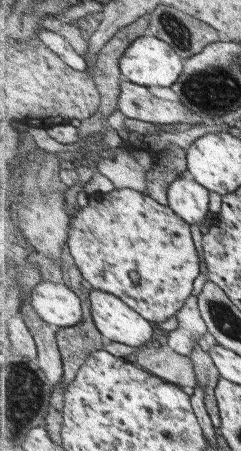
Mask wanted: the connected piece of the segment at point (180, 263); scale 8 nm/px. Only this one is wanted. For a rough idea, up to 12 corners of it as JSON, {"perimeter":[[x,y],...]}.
{"perimeter":[[94,193],[68,246],[91,289],[165,322],[199,278],[191,226]]}

